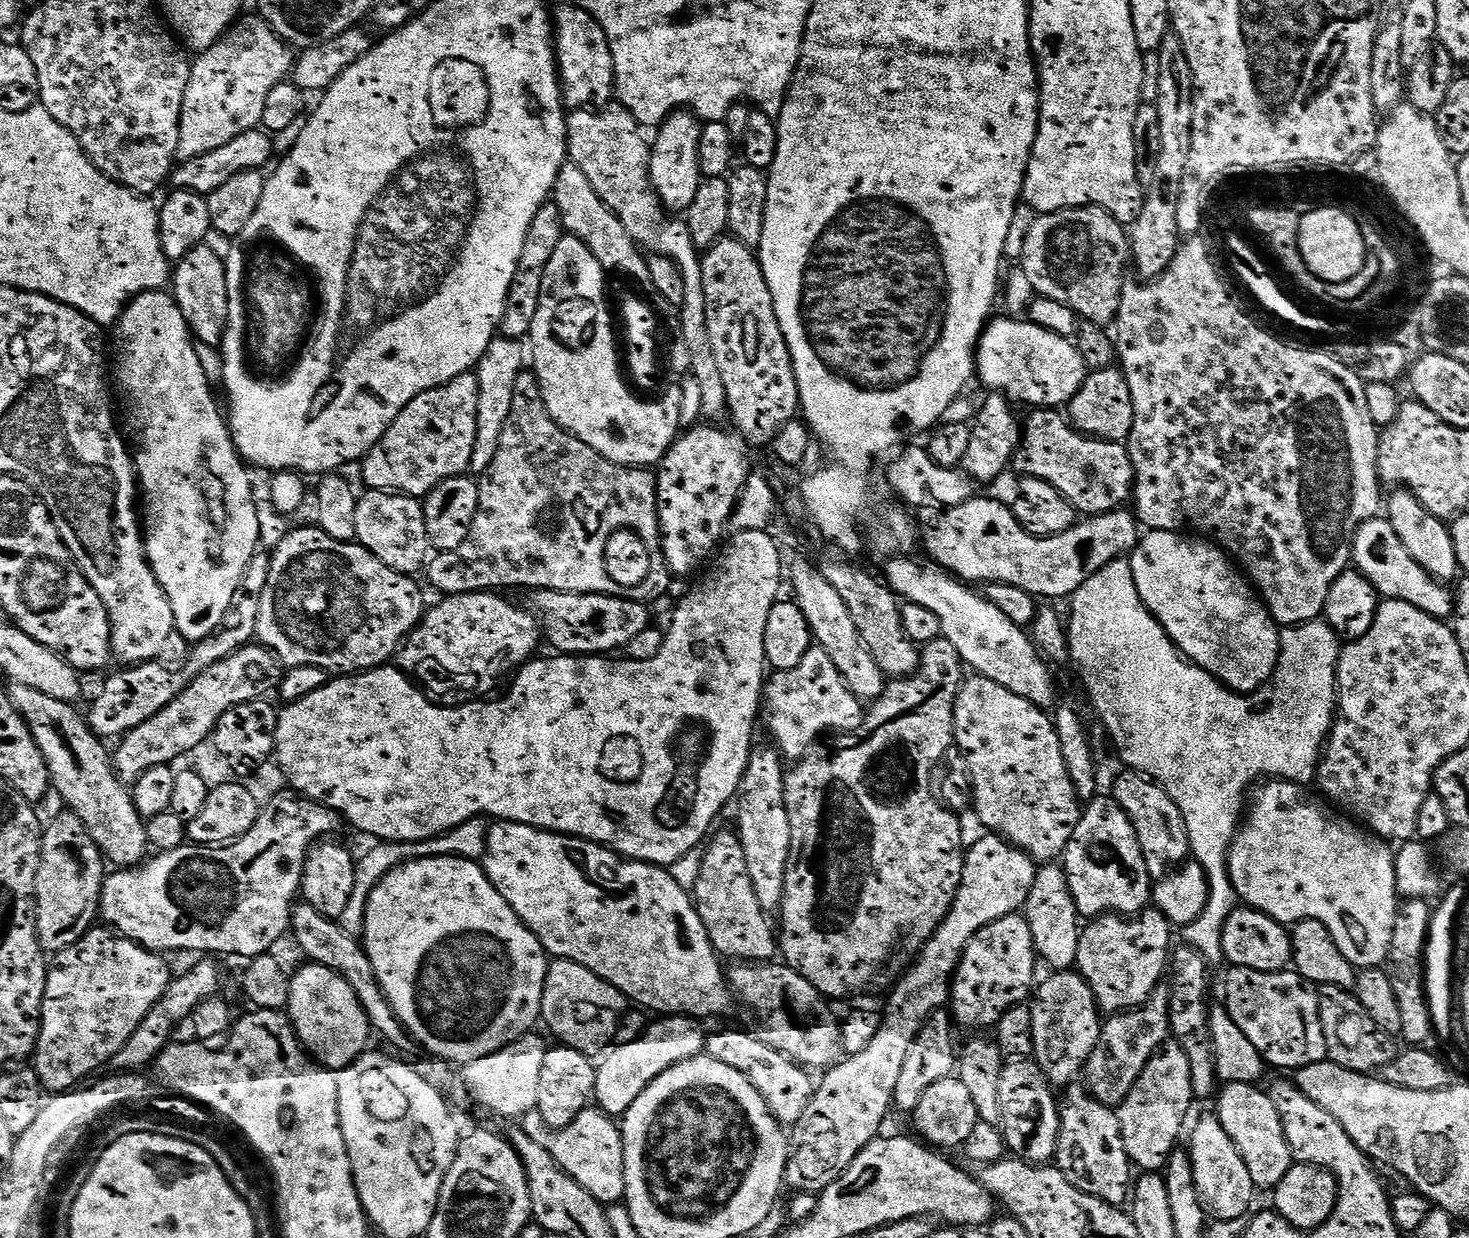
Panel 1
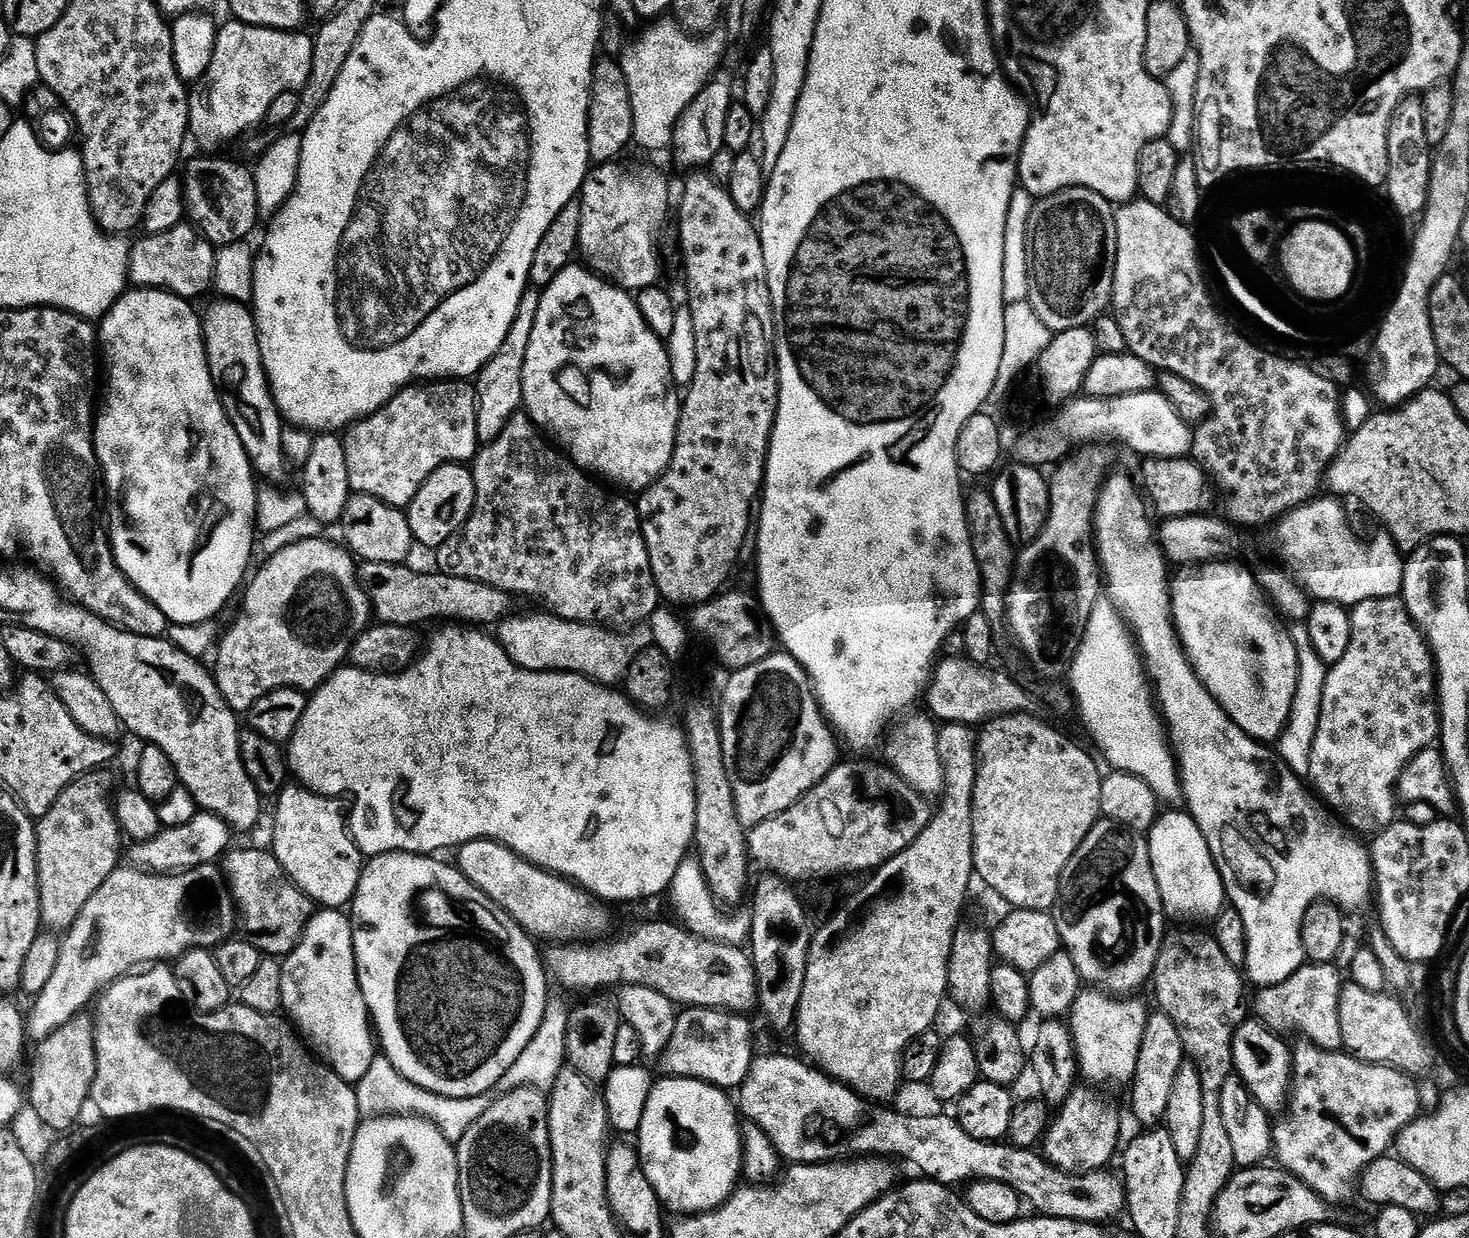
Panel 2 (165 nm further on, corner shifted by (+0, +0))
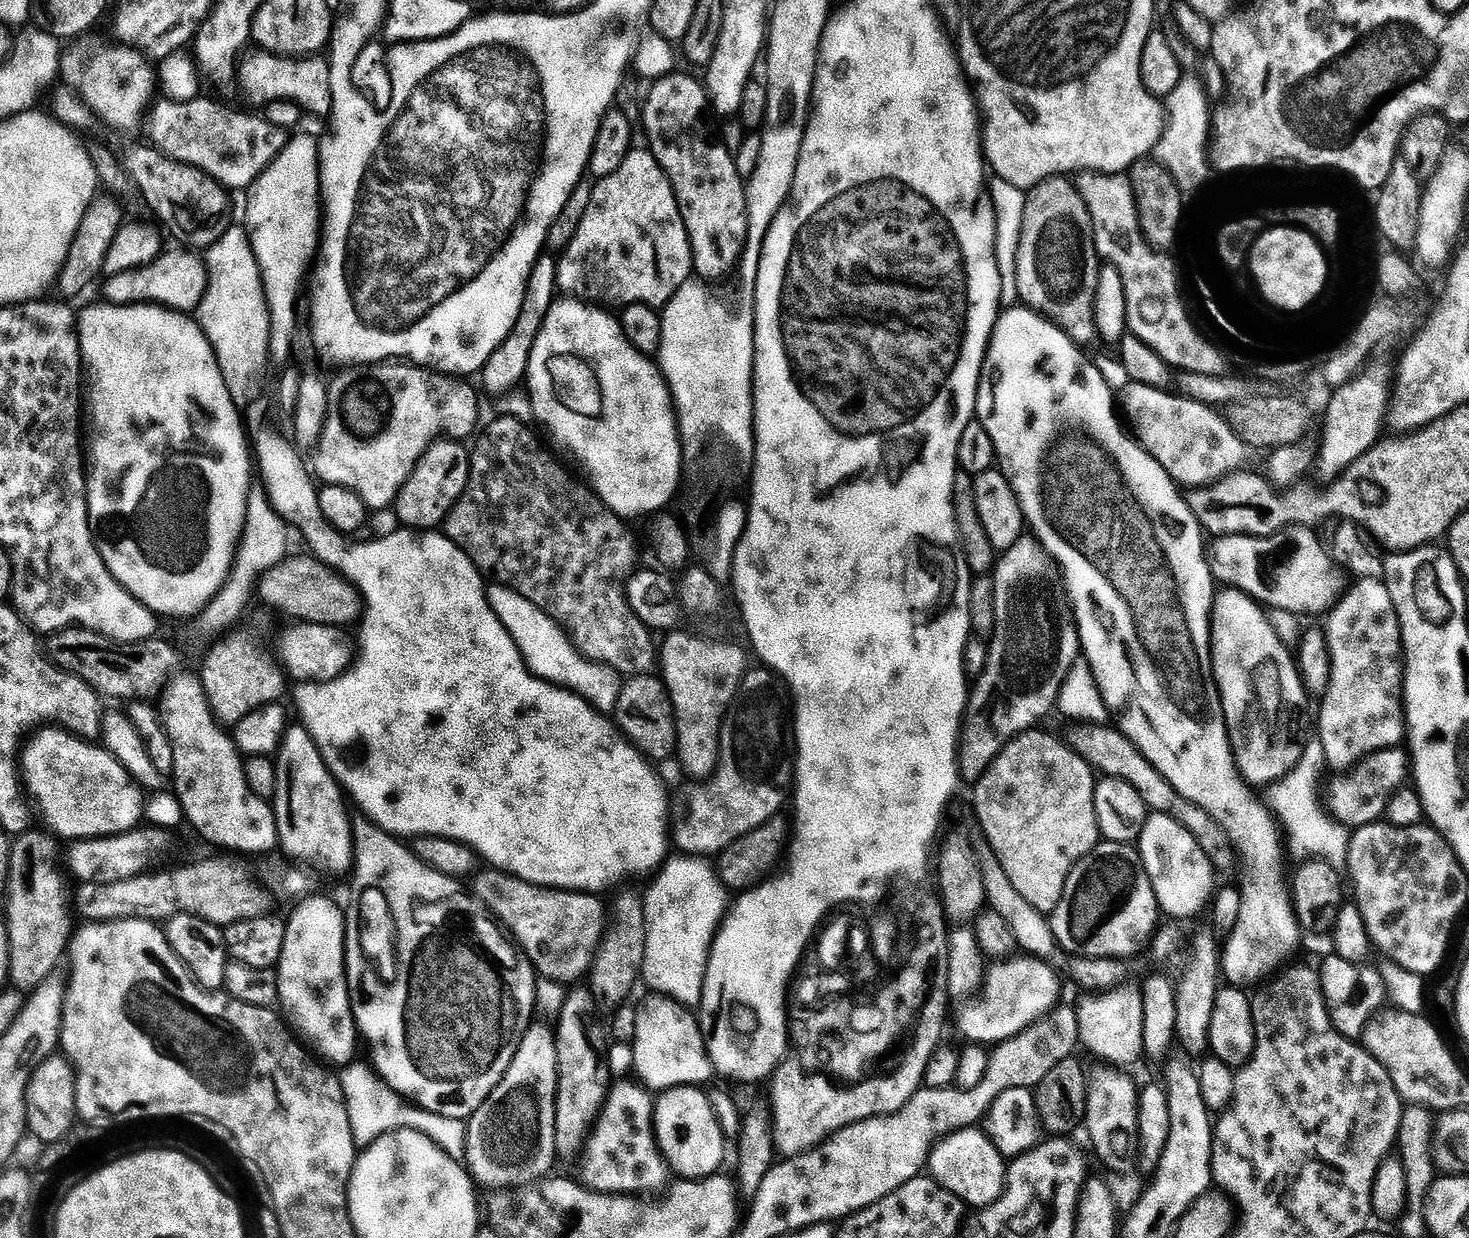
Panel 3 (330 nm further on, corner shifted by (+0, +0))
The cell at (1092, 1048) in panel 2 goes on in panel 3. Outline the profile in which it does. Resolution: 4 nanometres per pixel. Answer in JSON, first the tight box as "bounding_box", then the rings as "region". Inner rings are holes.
{"bounding_box":[1086,1066,1140,1172],"region":[[[1111,1066],[1101,1067],[1101,1072],[1092,1072],[1088,1084],[1088,1114],[1086,1117],[1086,1125],[1088,1124],[1088,1136],[1092,1139],[1092,1148],[1096,1151],[1096,1156],[1109,1168],[1112,1172],[1132,1172],[1136,1168],[1136,1156],[1138,1160],[1138,1153],[1140,1152],[1140,1127],[1138,1126],[1138,1106],[1140,1105],[1140,1094],[1138,1091],[1138,1084],[1132,1080],[1127,1080],[1123,1071],[1117,1070]]]}

